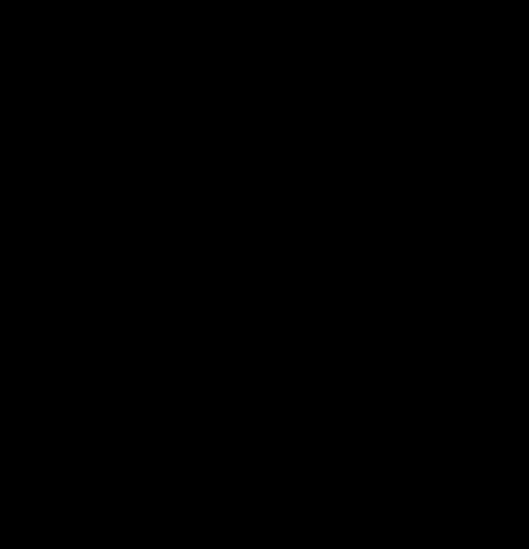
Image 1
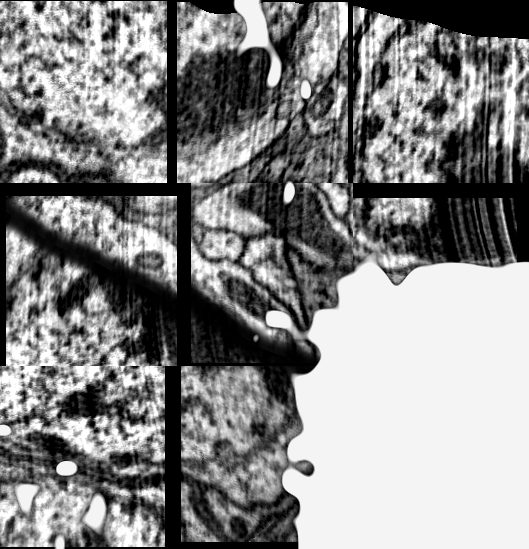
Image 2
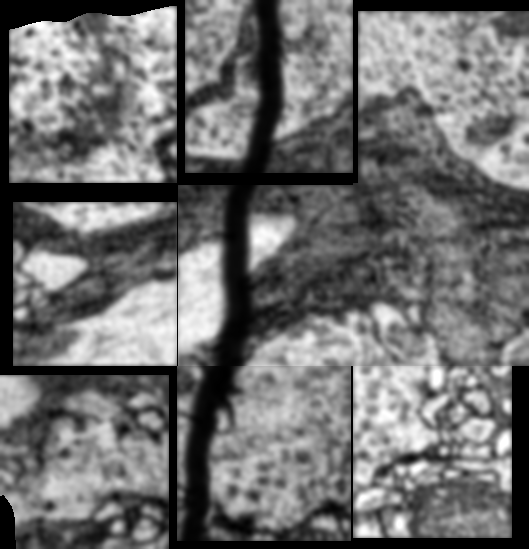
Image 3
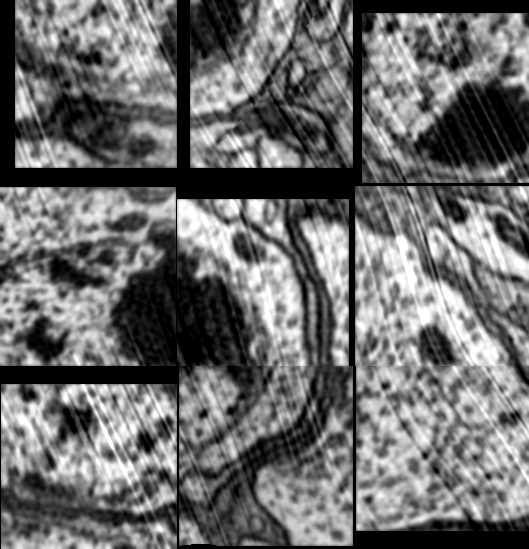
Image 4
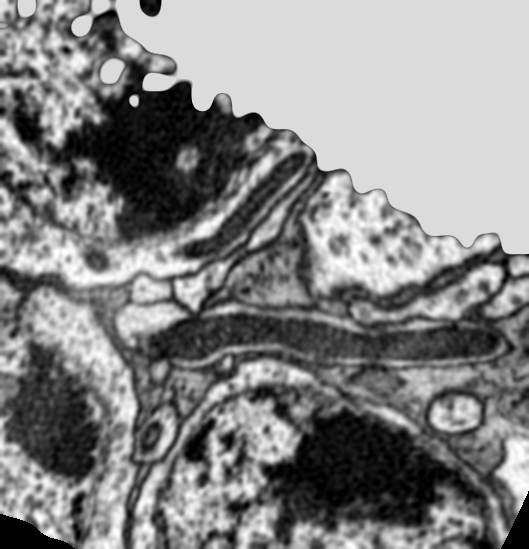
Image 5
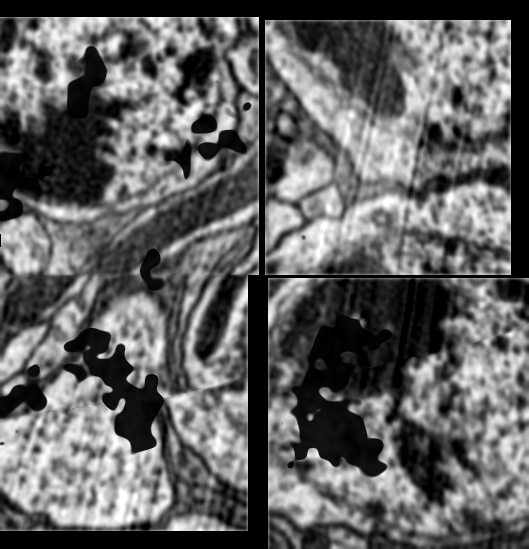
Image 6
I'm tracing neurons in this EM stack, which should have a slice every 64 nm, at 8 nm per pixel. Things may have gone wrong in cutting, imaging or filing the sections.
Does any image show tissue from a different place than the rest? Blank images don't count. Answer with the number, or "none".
3

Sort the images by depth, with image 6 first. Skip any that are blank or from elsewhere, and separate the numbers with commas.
6, 5, 2, 4

